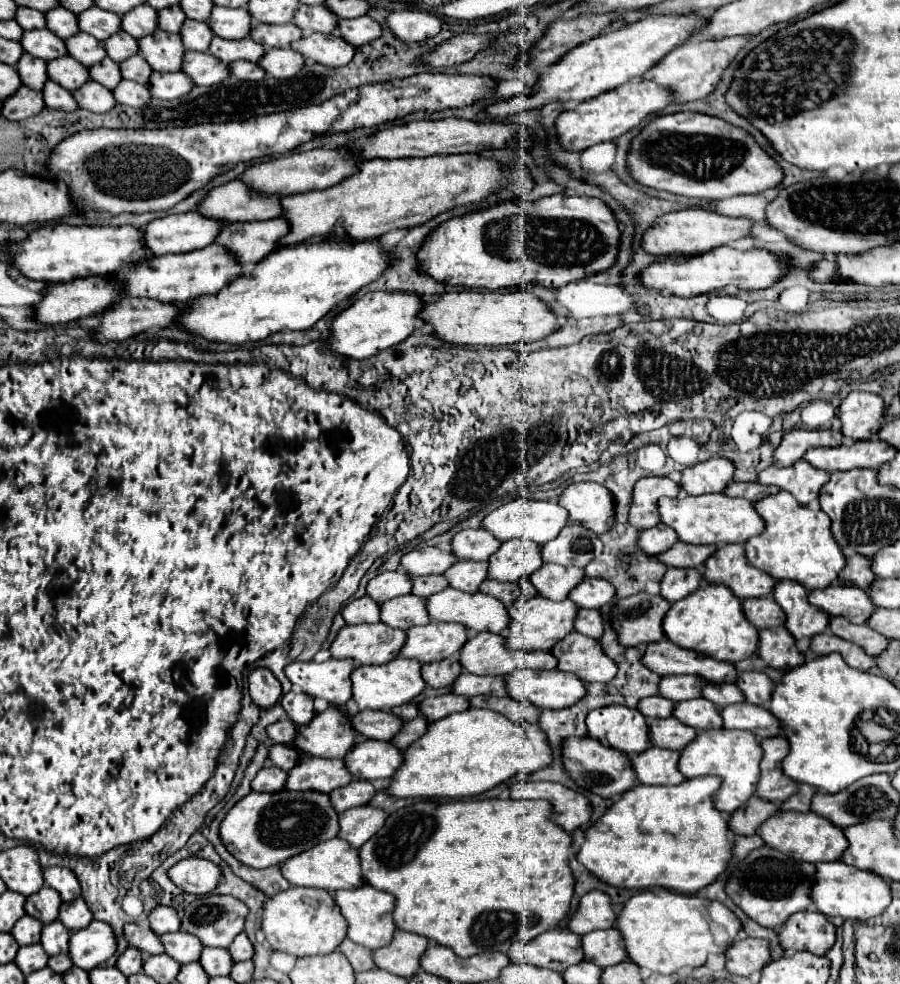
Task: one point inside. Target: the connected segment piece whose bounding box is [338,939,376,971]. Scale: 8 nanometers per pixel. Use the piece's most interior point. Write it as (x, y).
(361, 957)

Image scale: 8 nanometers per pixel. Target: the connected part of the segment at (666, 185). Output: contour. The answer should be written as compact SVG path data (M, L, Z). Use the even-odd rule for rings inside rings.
M680 111L670 115L660 115L650 121L638 135L632 137L630 149L626 155L626 169L630 177L644 185L658 191L668 191L674 195L696 197L696 199L724 199L732 195L746 195L746 193L760 193L766 191L782 181L782 171L778 169L776 161L760 149L760 145L748 135L746 131L732 127L730 123L710 117L704 113Z

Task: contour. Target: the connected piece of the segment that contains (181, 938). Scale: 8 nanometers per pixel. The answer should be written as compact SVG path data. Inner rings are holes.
M176 931L176 933L166 933L162 937L162 943L166 947L166 953L170 957L174 957L178 963L190 963L190 961L198 961L200 953L204 949L202 941L186 931Z

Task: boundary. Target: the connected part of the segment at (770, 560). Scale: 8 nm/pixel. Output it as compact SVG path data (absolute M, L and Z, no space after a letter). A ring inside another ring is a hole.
M778 491L776 495L758 501L756 509L766 519L766 529L746 541L746 557L750 565L766 571L776 581L798 581L808 591L828 587L838 579L838 573L846 565L846 557L830 531L830 517L826 517L822 509L798 505L788 491Z

